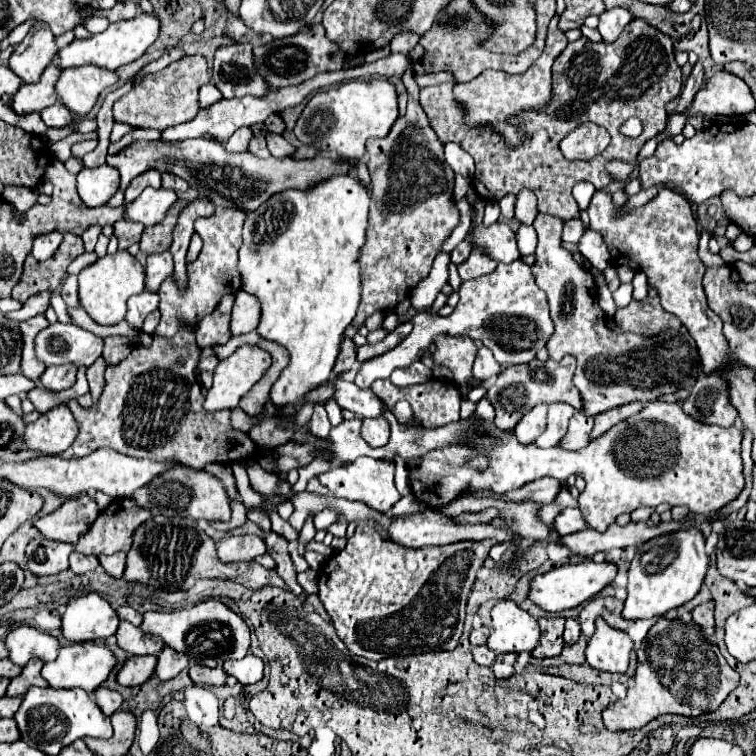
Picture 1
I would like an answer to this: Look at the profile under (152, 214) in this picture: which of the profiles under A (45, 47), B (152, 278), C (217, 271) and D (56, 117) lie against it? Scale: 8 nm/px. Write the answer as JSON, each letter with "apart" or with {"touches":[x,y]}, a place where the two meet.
{"A":"apart","B":"apart","C":"apart","D":"apart"}

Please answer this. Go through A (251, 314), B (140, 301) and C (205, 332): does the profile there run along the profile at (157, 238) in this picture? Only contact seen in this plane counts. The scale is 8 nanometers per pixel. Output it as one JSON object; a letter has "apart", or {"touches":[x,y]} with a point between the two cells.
{"A":"apart","B":"apart","C":"apart"}

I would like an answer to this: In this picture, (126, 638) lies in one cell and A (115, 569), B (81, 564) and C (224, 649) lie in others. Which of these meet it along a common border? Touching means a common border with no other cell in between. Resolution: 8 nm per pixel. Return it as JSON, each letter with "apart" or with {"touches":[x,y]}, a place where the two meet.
{"A":"apart","B":"apart","C":{"touches":[153,635]}}

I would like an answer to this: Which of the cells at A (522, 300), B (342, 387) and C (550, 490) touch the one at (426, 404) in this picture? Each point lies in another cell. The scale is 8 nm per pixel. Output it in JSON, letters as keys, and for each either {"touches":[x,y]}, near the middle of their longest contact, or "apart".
{"A":{"touches":[378,379]},"B":{"touches":[377,397]},"C":"apart"}

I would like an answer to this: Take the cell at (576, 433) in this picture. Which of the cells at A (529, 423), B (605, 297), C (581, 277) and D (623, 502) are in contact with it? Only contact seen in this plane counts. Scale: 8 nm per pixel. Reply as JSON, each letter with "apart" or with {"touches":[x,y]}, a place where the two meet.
{"A":"apart","B":"apart","C":{"touches":[588,414]},"D":{"touches":[572,450]}}

